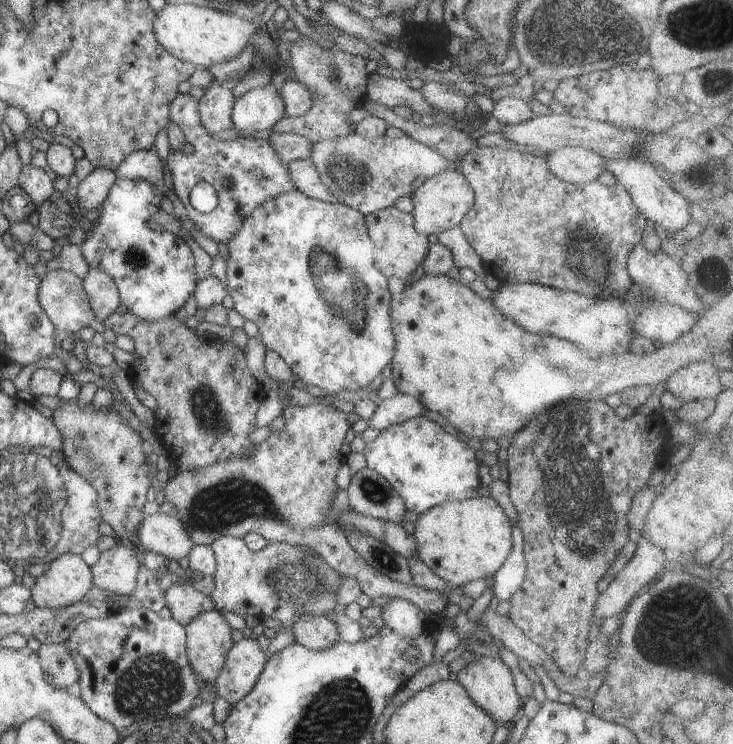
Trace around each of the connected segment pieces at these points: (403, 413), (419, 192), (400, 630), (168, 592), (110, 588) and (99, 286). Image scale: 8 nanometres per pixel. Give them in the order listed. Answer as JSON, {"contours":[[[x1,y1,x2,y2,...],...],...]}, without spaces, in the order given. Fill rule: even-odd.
{"contours":[[[397,394,387,400,377,400,376,408,367,418,367,426,377,431,409,420,415,416,421,417,424,407,408,395]],[[450,166,443,172,437,172,431,178,426,178,417,190,411,192,410,199,413,202,411,211,413,230,425,236,430,234,437,236,445,230,458,227,463,216,472,208,474,194,467,180,463,178,462,172]],[[393,597,383,604,379,614,379,618,385,621,385,627,393,630,399,638,415,638,417,634,421,634,426,617,427,614,415,604]],[[172,582,165,588,163,594,164,606,169,609,171,617,182,626,191,622,191,618,195,614,208,612,215,608,209,596,197,592,190,584]],[[118,543,100,552,97,562,90,567,91,588,129,596,135,589,139,568,138,552]],[[90,270,82,277,82,288,97,320,105,321,120,304,116,285,103,270]]]}

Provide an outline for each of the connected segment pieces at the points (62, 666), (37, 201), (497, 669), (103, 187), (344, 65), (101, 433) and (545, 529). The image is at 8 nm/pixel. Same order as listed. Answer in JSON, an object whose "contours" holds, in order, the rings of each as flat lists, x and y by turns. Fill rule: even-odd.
{"contours":[[[41,643,35,652,39,656,39,663,47,682,57,687,78,683,79,670,63,643]],[[23,165,18,176,18,186,37,207,54,192,52,181,45,172,32,165]],[[466,653,466,664,457,672,458,682,471,696,471,702,487,710,491,718,495,718,499,725,510,725,520,714,524,702,515,692,512,674,504,662,499,658,491,658,482,654]],[[94,168,83,180,80,180,74,195,80,210,89,210,101,206,111,186,116,180,115,174,105,168]],[[307,37,288,45,293,78,309,91,311,108,299,117,282,117,271,126,270,132,297,134,313,143,353,134,355,124,349,124,348,113,368,99,366,59,361,56,349,56,347,52,333,46,325,50]],[[62,400,61,406,53,410,52,420,61,436,63,448,60,452,63,452,65,462,96,491,96,508,102,521,113,529,117,538,133,536,143,518,141,508,151,485,142,439,116,411,106,407,95,410,87,404,81,408,75,401]],[[603,399,589,400,589,402,564,402,555,404,557,408,547,408,541,414,537,414,529,424,525,424,521,430,517,430,511,437,511,442,507,451,507,460,504,463,507,468,507,499,511,501,513,508,517,511,517,527,522,533,522,554,526,565,526,572,519,586,511,596,509,596,509,612,507,617,523,632,533,645,536,645,542,656,551,658,555,666,564,676,573,677,580,674,580,665,584,658,584,653,588,644,588,634,590,631,591,612,597,602,598,591,597,582,609,568,609,564,615,560,623,544,628,542,628,522,626,515,630,508,630,501,633,496,643,489,652,474,654,468,659,468,663,462,667,462,672,454,672,438,669,436,669,427,665,423,660,412,652,414,634,414,629,419,620,419,614,410,605,404]]]}

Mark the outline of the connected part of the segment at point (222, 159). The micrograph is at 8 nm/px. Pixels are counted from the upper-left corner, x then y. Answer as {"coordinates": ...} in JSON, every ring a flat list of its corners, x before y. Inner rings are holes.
{"coordinates":[[179,93,169,104,170,120,179,126,185,142,193,147,190,155,182,154,181,151,168,154,167,166,171,173,171,186,195,228,215,243,227,243,231,242,231,238,235,238,235,234,239,234,237,230,243,224,243,218,251,214,251,210,255,210,265,200,271,200,297,188,293,178,289,176,287,162,283,162,275,154,268,141,251,140,243,134,235,140,225,142,213,139,201,126,197,110,198,100,187,94],[200,181,209,184,217,196,217,206,209,213,199,213,189,206,189,190]]}

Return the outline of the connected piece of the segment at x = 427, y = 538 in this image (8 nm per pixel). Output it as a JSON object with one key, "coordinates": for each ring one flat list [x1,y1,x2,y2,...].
{"coordinates":[[492,497,444,501,423,512,414,523,417,557,428,572,452,586,492,577,511,552,511,524]]}

